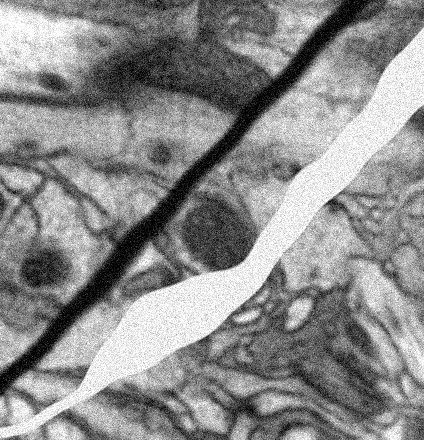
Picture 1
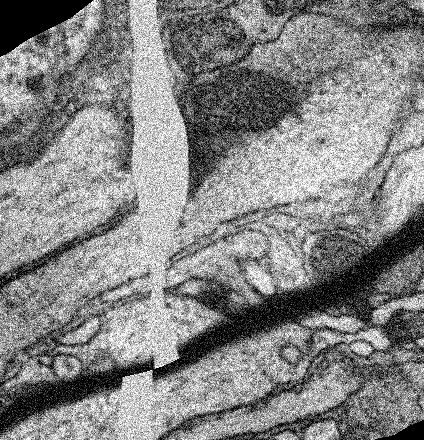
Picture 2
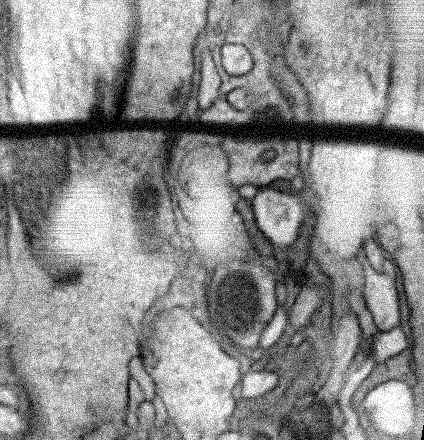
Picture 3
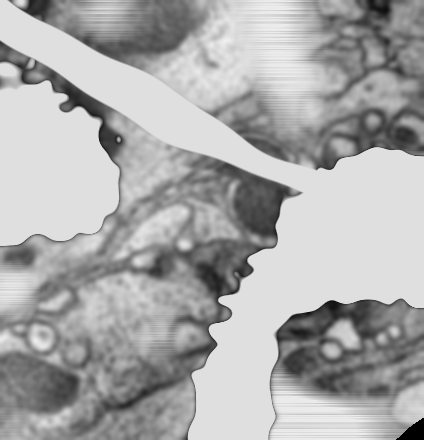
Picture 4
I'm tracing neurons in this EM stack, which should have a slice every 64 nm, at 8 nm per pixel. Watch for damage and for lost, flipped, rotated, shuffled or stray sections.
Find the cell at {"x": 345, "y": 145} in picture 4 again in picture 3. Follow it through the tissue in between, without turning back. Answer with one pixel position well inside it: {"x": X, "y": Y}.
{"x": 258, "y": 383}

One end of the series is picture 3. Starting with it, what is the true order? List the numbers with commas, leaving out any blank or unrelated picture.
3, 1, 2, 4

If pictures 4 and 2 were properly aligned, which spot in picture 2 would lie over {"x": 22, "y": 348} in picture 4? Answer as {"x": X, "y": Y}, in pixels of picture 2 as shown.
{"x": 51, "y": 377}

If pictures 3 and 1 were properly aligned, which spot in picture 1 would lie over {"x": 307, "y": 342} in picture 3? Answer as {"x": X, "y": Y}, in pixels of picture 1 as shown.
{"x": 249, "y": 349}

